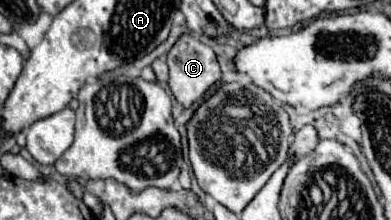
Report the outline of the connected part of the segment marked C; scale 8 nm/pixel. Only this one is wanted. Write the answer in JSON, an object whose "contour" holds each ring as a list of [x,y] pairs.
{"contour":[[[189,34],[181,36],[177,40],[177,44],[171,48],[171,52],[167,54],[167,66],[169,66],[169,88],[175,96],[175,100],[183,108],[189,108],[195,102],[199,102],[211,86],[221,82],[221,68],[215,58],[215,52],[207,44],[203,44],[201,40],[193,38]]]}

